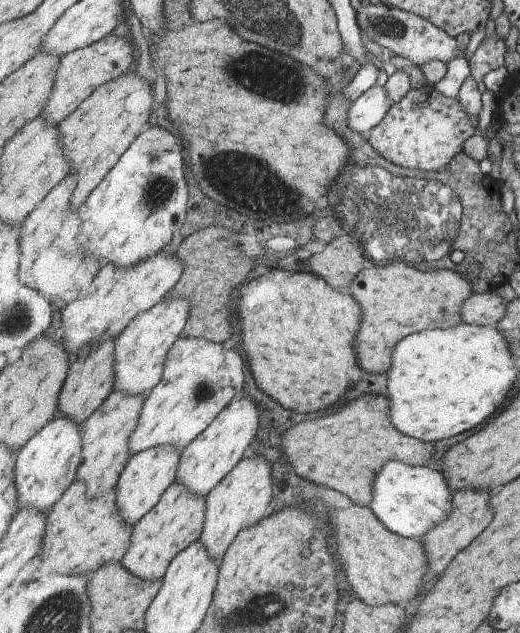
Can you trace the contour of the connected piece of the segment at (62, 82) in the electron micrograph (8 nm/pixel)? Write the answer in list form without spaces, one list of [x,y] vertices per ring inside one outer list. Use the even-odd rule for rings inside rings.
[[[108,35],[96,44],[86,48],[80,48],[65,54],[60,60],[58,76],[56,76],[55,91],[48,102],[48,108],[44,108],[43,116],[48,118],[50,124],[58,126],[64,120],[70,118],[94,92],[104,84],[120,78],[128,72],[130,65],[134,62],[132,46],[126,37],[120,35]]]

